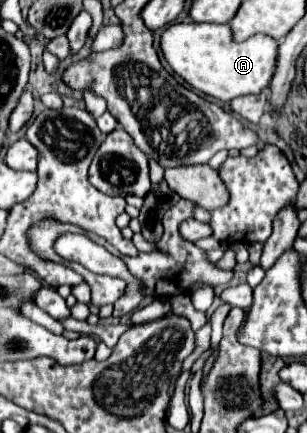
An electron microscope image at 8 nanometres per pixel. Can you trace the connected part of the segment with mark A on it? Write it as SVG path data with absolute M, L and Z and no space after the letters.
M188 22L168 26L160 38L160 48L170 68L192 88L222 102L230 102L244 94L258 94L268 86L276 64L278 42L264 34L256 34L238 44L232 42L232 32L226 24Z

